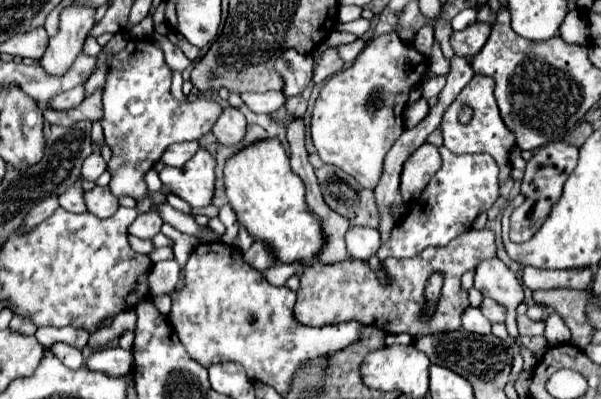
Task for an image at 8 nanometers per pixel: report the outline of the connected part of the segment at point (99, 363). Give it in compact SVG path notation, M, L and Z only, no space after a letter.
M120 346L106 348L104 352L92 354L86 366L92 370L104 370L106 374L112 374L112 376L124 376L124 374L130 374L130 370L134 368L134 356L132 352L122 350Z

